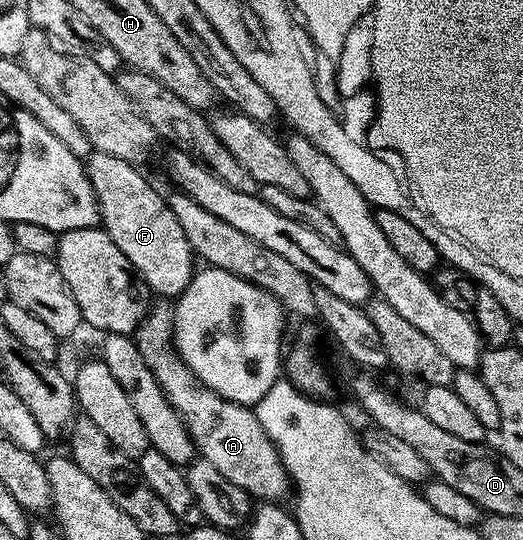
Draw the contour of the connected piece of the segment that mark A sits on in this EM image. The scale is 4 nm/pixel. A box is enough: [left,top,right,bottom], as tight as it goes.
[132,305,292,503]

